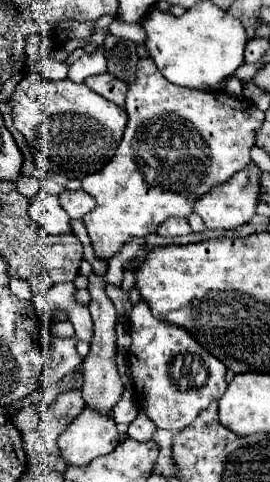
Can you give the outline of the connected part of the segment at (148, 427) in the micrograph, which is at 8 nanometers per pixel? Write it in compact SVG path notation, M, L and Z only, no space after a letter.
M140 409L138 417L130 423L128 437L134 439L134 441L150 441L154 433L156 433L156 425L148 419L148 415L144 413L144 409Z

